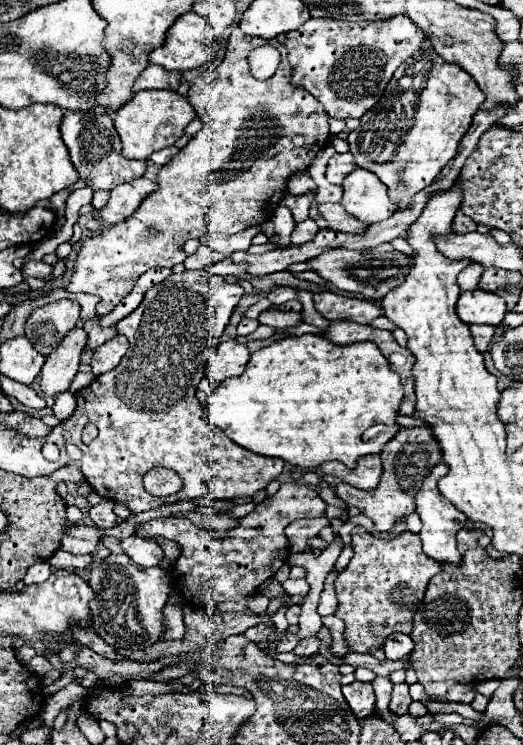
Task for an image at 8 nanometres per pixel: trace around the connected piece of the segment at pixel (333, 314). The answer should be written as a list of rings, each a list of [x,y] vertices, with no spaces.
[[[323,291],[313,297],[317,311],[329,319],[351,319],[355,323],[365,323],[369,325],[375,317],[383,315],[383,309],[375,301],[367,299],[353,299],[353,297],[343,297],[331,291]]]

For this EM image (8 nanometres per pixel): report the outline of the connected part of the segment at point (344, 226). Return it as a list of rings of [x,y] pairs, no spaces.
[[[319,203],[319,213],[327,221],[327,227],[341,233],[363,233],[367,229],[367,223],[359,223],[355,217],[351,217],[341,205],[335,203]]]

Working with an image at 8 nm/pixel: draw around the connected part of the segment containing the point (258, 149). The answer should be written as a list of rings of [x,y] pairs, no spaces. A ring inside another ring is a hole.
[[[233,29],[231,35],[229,35],[229,41],[227,41],[227,51],[225,51],[225,57],[223,57],[221,65],[219,65],[217,69],[213,69],[213,71],[207,71],[207,73],[199,75],[199,77],[193,81],[193,85],[191,85],[187,97],[189,97],[189,103],[193,105],[193,109],[197,111],[197,115],[201,117],[203,129],[201,129],[197,135],[191,137],[191,141],[187,143],[187,147],[183,147],[167,165],[161,167],[161,171],[159,171],[159,175],[157,175],[157,185],[159,185],[159,189],[153,191],[151,195],[147,195],[147,197],[143,199],[143,203],[139,205],[139,209],[137,209],[131,217],[123,219],[123,223],[115,223],[115,225],[111,225],[111,227],[107,227],[107,229],[101,229],[97,235],[85,239],[83,245],[81,245],[79,257],[77,257],[77,261],[75,261],[75,271],[73,271],[73,275],[71,275],[69,285],[67,285],[67,291],[73,291],[73,293],[75,293],[75,291],[81,291],[81,293],[97,295],[97,297],[101,299],[101,301],[97,303],[97,315],[99,315],[99,317],[101,317],[101,315],[107,315],[107,313],[133,289],[133,285],[135,285],[135,281],[139,279],[139,275],[143,275],[147,269],[153,269],[153,267],[173,267],[173,265],[177,265],[177,263],[183,263],[183,261],[185,261],[183,243],[185,243],[187,239],[201,239],[201,237],[207,235],[207,233],[229,233],[229,235],[233,235],[233,233],[239,233],[239,231],[243,231],[243,229],[249,229],[249,227],[253,227],[253,225],[259,225],[259,223],[271,219],[271,215],[273,215],[275,207],[279,205],[281,197],[287,193],[287,191],[285,191],[287,179],[289,179],[293,173],[307,169],[307,167],[313,163],[315,155],[327,145],[327,139],[329,139],[329,125],[327,125],[329,115],[325,113],[323,105],[321,105],[311,93],[303,91],[303,87],[295,87],[295,85],[291,83],[291,63],[289,63],[289,59],[287,59],[287,47],[285,47],[283,43],[279,43],[277,39],[247,37],[247,35],[243,35],[243,31]],[[259,45],[273,45],[273,47],[281,53],[281,63],[279,63],[279,67],[277,67],[277,73],[275,73],[271,79],[267,79],[267,81],[255,79],[255,77],[251,75],[251,71],[249,71],[247,55],[249,55],[255,47],[259,47]]]

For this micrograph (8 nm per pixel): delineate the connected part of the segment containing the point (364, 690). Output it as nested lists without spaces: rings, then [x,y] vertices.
[[[353,681],[349,685],[343,685],[343,695],[345,695],[345,701],[347,701],[349,709],[359,719],[363,719],[363,717],[367,717],[375,711],[375,695],[373,695],[371,683]]]

